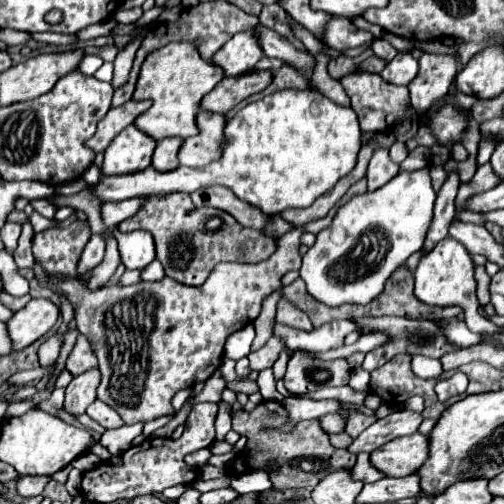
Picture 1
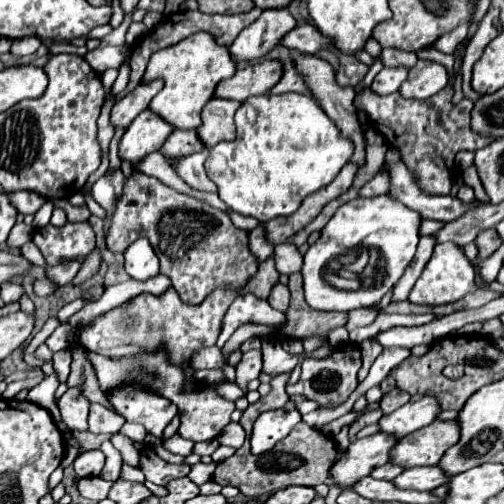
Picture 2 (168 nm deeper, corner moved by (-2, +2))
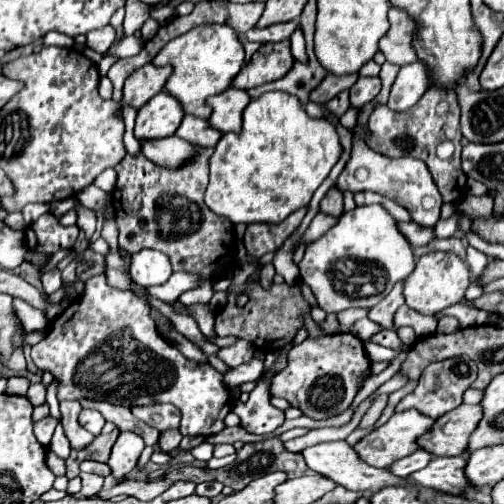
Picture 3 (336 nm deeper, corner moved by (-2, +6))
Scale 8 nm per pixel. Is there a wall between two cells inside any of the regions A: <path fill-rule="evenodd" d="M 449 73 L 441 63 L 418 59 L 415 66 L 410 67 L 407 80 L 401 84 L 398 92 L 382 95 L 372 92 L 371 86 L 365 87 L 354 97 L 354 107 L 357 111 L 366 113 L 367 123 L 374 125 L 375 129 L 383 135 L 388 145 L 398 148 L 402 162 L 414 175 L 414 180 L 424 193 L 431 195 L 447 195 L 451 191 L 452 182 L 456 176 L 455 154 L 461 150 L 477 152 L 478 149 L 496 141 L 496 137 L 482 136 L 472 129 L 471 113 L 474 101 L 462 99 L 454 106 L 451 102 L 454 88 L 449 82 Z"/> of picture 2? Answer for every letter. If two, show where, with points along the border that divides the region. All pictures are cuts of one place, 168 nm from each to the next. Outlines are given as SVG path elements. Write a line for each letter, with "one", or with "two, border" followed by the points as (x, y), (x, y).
A: two, border (449, 84), (447, 83), (436, 93), (422, 99), (407, 98), (397, 92)

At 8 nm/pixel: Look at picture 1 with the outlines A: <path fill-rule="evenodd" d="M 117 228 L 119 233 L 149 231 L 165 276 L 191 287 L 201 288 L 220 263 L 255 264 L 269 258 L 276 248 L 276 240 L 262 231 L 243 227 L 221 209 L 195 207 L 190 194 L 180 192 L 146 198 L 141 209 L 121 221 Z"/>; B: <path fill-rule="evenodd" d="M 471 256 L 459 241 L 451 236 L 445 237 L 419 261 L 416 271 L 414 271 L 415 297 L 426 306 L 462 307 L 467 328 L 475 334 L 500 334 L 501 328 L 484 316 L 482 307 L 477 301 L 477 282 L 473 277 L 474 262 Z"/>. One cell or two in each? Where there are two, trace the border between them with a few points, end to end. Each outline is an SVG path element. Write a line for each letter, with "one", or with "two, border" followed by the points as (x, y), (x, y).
A: one
B: one

